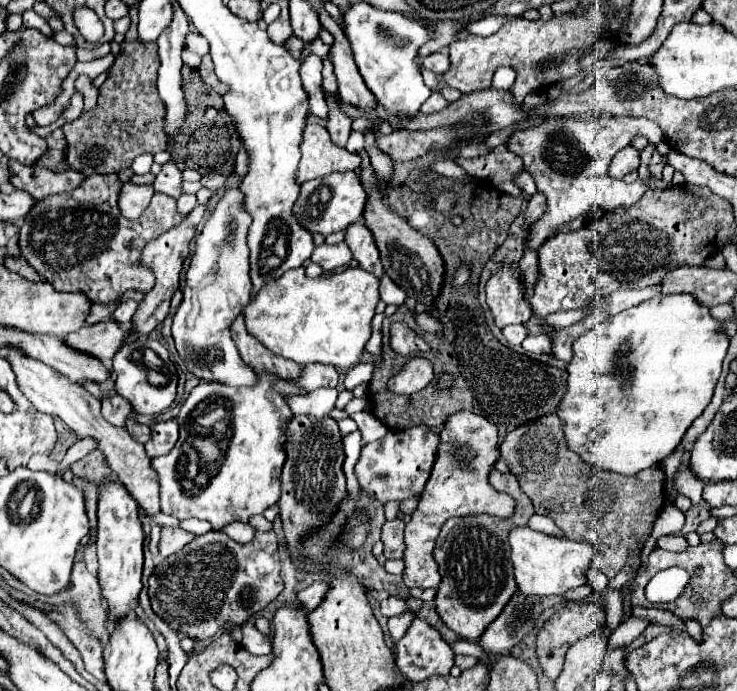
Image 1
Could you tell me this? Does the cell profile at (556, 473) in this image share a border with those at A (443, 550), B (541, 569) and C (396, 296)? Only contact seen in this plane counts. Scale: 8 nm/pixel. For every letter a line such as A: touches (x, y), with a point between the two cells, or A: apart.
A: touches (523, 490)
B: touches (589, 542)
C: apart

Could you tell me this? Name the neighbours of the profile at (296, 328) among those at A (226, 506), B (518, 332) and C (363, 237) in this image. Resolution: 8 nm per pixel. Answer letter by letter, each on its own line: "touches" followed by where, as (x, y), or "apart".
A: touches (320, 363)
B: apart
C: touches (369, 272)

